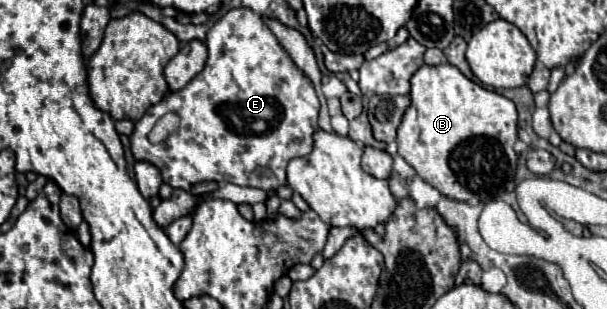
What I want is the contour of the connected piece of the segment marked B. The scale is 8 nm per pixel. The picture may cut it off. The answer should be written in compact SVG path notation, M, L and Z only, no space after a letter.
M423 64L411 76L409 96L411 104L397 128L397 154L427 184L451 200L463 202L473 202L473 198L485 200L487 196L495 196L511 186L517 168L517 154L513 150L513 144L517 142L517 108L509 98L469 80L453 64Z

